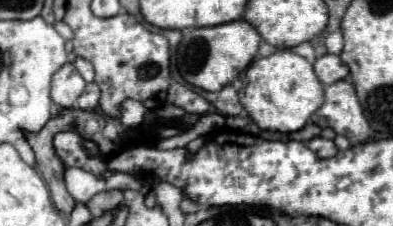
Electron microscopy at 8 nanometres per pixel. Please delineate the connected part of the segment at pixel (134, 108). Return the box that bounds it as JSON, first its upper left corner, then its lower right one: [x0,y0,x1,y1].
[121,99,149,129]

